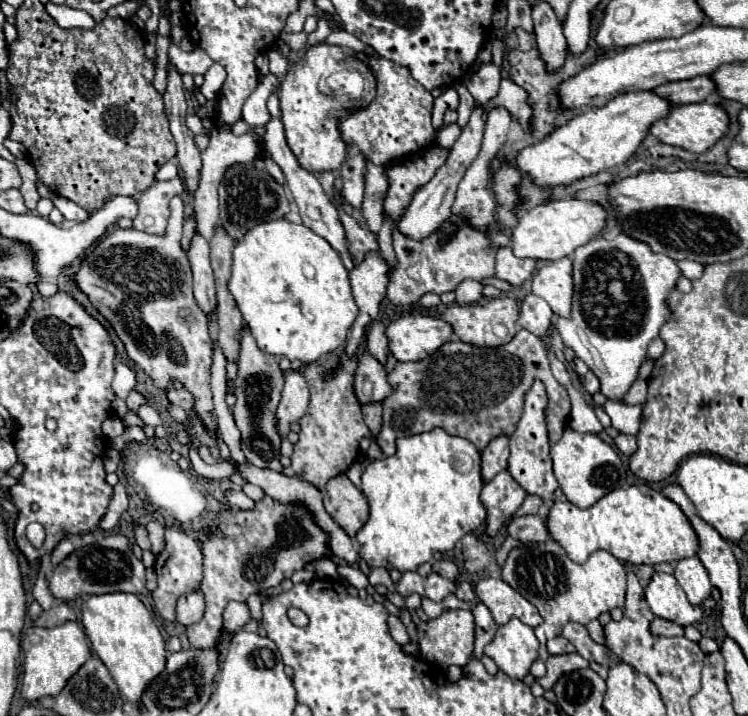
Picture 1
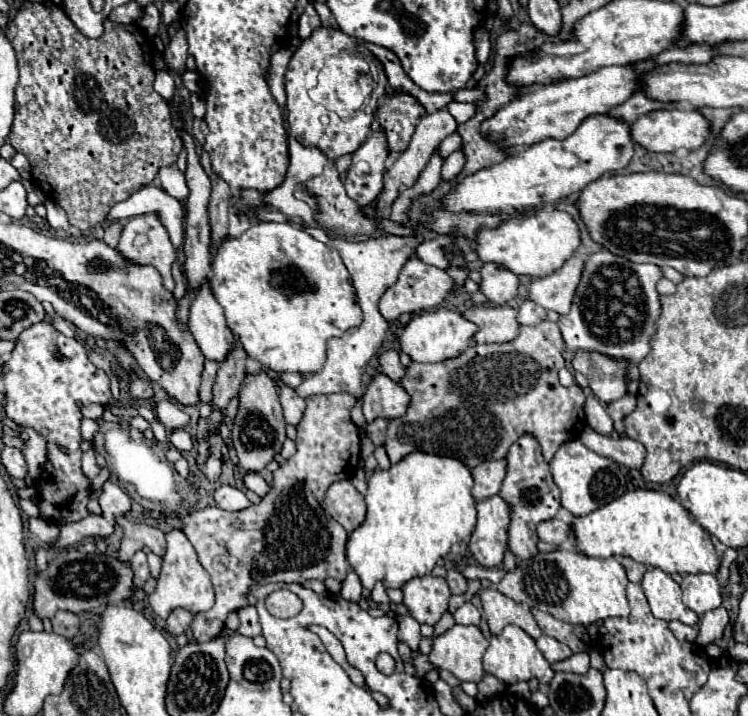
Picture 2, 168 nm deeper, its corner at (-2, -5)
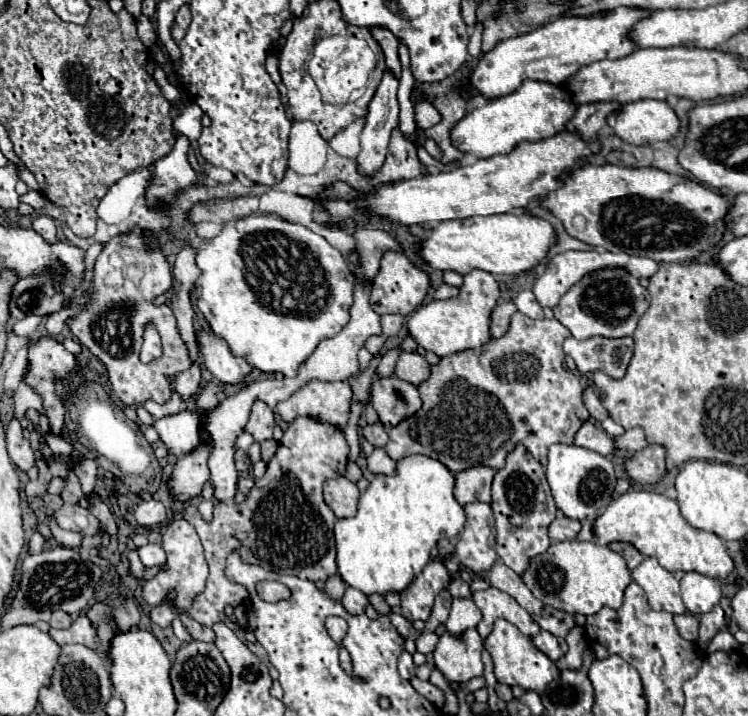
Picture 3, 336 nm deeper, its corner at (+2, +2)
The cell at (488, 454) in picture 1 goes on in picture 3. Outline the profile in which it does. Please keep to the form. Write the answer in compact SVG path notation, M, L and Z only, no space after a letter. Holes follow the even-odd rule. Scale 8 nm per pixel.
M474 465L466 471L456 473L456 489L454 495L460 505L472 503L472 501L484 501L490 503L490 485L494 477L494 469L486 465Z

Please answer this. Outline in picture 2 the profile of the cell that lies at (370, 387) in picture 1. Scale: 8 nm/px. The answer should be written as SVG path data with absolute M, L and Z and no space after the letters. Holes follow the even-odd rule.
M376 374L368 384L368 390L362 397L362 411L366 422L376 418L402 418L410 404L408 392L398 384L392 382L386 374Z

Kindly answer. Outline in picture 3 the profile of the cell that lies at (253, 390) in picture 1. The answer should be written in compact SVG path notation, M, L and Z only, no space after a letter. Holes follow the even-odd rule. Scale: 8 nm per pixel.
M260 399L254 401L252 405L252 413L250 413L250 419L244 427L244 431L248 431L256 443L262 443L266 439L272 439L272 431L276 427L276 421L274 421L274 411Z

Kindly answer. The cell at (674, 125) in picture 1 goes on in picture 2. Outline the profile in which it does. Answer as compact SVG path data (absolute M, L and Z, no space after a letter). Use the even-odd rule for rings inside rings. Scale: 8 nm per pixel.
M652 110L650 114L644 114L636 122L630 124L630 136L636 144L650 152L674 152L676 148L684 146L688 150L696 150L704 144L708 138L708 120L698 110Z

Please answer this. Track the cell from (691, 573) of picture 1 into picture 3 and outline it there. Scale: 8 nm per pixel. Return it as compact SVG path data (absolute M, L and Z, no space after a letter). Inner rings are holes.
M688 571L680 579L680 597L690 613L702 615L720 603L722 591L716 579L696 571Z

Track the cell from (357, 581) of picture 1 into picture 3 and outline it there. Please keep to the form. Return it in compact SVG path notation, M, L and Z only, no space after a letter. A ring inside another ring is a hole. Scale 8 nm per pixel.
M296 417L284 431L264 477L256 481L242 503L216 503L212 521L204 521L196 505L188 505L182 517L196 529L210 567L206 589L194 599L188 615L212 627L226 619L226 605L236 607L249 596L244 586L232 583L224 573L230 551L238 551L244 563L308 581L326 581L330 575L336 575L334 523L338 517L322 499L322 483L328 477L344 475L346 463L348 443L340 427L314 417Z

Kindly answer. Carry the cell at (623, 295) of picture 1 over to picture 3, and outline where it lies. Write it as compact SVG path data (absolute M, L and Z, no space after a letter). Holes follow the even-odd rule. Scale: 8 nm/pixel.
M622 267L596 269L584 275L554 307L554 317L576 339L588 337L630 337L638 327L640 317L646 313L650 301L648 291L640 285L638 277L630 275Z

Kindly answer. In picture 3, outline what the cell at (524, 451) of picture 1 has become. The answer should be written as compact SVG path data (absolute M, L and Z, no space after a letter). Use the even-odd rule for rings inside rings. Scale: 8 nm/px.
M522 443L508 453L506 465L494 475L490 507L496 517L496 553L512 571L522 573L534 555L548 549L548 525L556 515L556 503L552 499L544 467Z

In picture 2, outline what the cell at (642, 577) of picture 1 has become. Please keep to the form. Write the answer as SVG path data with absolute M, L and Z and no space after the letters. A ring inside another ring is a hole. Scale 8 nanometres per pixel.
M620 556L618 560L626 568L626 574L628 574L628 580L630 582L640 582L642 580L642 576L646 572L646 566L644 564L640 564L640 562L632 560L632 558L626 558L626 556Z

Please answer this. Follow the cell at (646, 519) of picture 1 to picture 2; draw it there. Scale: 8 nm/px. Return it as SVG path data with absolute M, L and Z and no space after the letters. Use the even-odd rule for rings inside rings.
M632 490L614 502L576 518L572 526L578 550L594 558L630 556L648 568L660 568L666 574L716 574L720 560L710 536L696 524L686 508L666 492Z

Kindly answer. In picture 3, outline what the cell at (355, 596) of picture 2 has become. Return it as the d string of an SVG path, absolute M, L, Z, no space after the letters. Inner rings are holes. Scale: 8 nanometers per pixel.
M348 587L346 589L346 595L342 597L342 605L350 611L350 613L362 613L364 609L366 609L366 605L368 605L368 597L362 593L362 591L358 591L358 589L354 589L354 587Z

